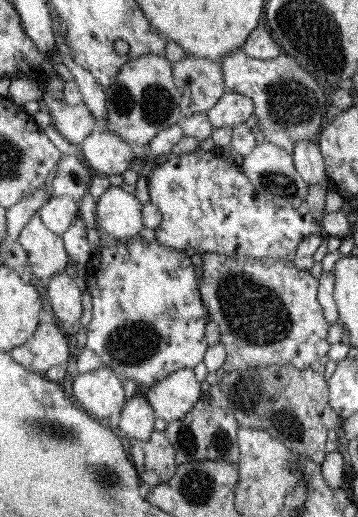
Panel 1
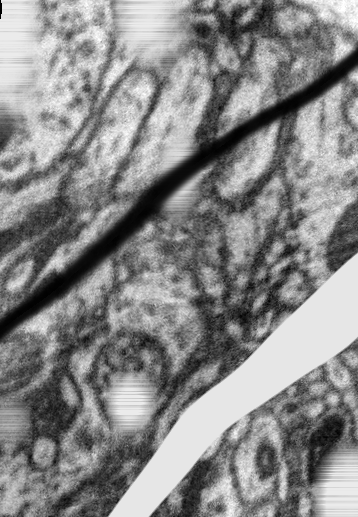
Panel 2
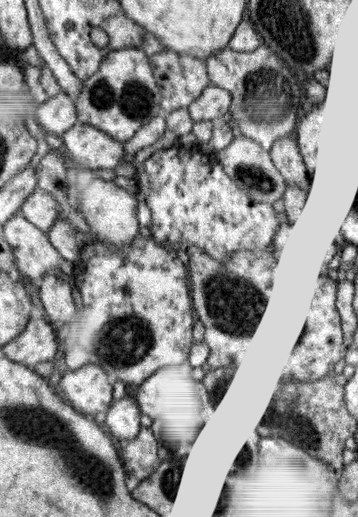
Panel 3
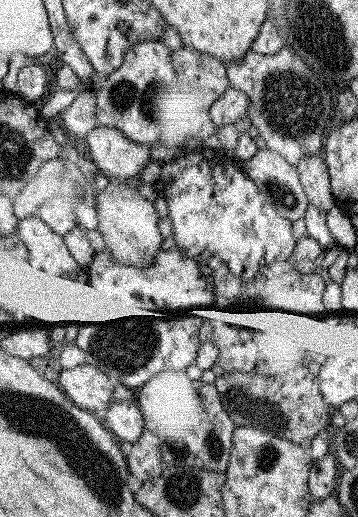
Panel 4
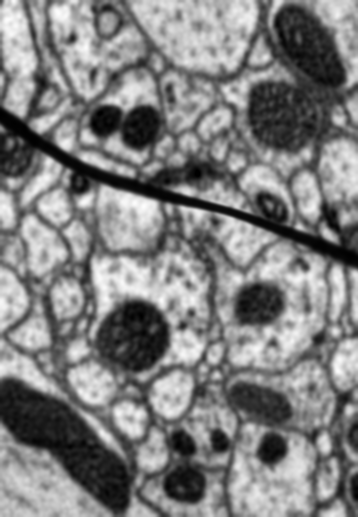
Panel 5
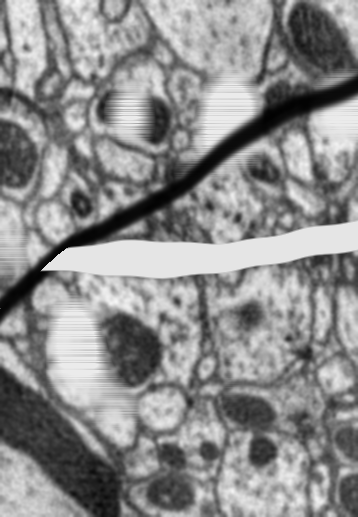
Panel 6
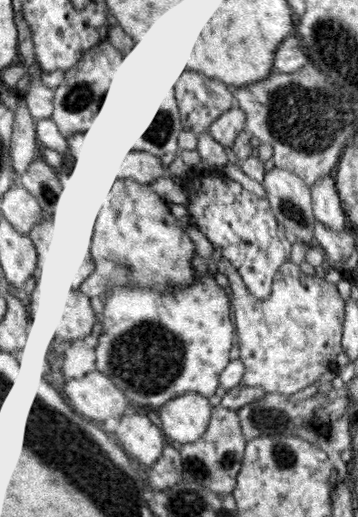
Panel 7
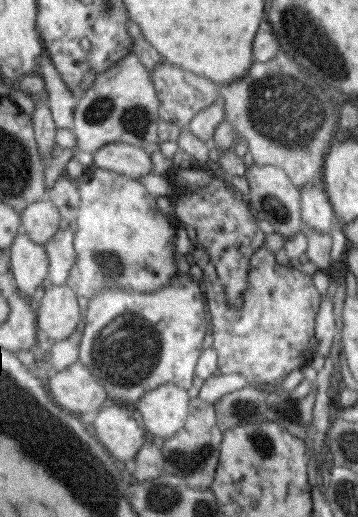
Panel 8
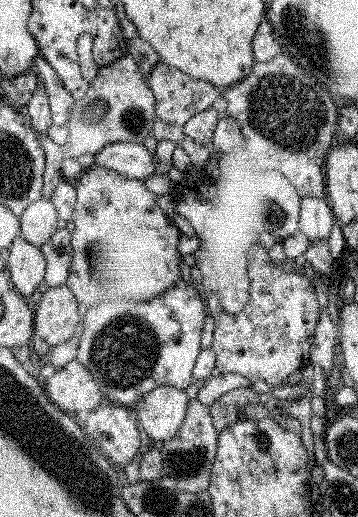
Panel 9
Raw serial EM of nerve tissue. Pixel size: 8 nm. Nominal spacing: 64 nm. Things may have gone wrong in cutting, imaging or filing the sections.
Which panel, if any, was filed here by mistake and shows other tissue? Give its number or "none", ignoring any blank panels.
2

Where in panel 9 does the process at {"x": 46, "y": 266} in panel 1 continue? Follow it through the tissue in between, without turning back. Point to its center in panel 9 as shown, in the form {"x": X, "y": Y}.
{"x": 28, "y": 262}

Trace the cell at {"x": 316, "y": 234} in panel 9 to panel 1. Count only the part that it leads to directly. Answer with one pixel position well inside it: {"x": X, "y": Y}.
{"x": 308, "y": 158}

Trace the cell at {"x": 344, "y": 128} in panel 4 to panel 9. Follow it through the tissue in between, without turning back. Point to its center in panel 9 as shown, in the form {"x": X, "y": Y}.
{"x": 347, "y": 170}

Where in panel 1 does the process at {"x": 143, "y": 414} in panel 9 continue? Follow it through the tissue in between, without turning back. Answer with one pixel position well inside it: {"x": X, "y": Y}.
{"x": 175, "y": 397}

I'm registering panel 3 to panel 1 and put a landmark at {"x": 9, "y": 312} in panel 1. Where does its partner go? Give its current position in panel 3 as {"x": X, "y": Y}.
{"x": 3, "y": 310}

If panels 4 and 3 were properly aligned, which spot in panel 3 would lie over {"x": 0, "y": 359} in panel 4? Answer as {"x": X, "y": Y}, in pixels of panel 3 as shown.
{"x": 0, "y": 361}

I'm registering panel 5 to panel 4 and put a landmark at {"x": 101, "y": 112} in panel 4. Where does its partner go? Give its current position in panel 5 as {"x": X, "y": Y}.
{"x": 88, "y": 134}

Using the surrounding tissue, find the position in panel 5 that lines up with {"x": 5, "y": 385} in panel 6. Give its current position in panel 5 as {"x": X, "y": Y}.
{"x": 22, "y": 392}

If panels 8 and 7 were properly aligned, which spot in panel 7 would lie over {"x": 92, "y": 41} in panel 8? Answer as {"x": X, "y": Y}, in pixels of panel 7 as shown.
{"x": 65, "y": 29}

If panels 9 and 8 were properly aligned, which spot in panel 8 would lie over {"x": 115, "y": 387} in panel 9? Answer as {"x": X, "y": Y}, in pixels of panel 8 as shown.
{"x": 115, "y": 387}

